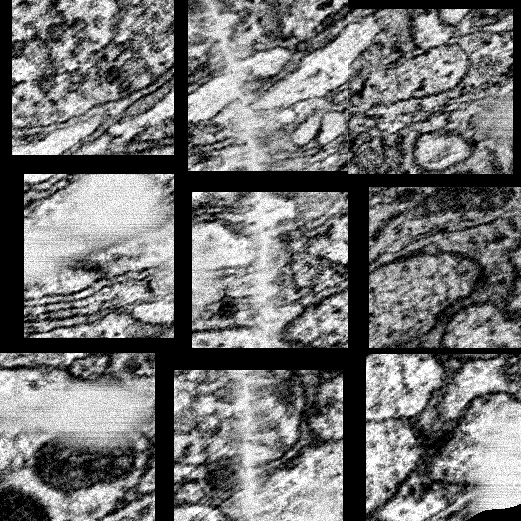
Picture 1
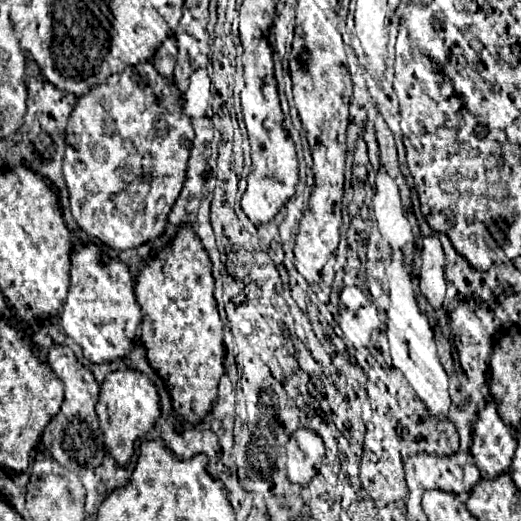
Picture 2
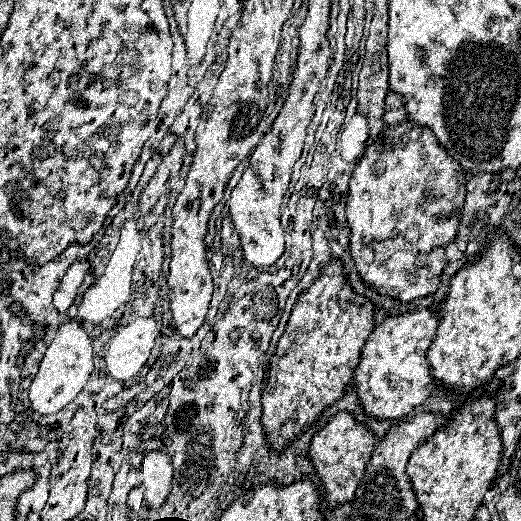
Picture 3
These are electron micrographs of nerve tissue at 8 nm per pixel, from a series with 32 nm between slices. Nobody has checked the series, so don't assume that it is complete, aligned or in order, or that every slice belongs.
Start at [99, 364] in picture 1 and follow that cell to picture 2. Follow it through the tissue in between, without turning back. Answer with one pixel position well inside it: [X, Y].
[164, 58]

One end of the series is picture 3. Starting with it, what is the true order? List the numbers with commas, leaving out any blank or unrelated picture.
3, 2, 1

